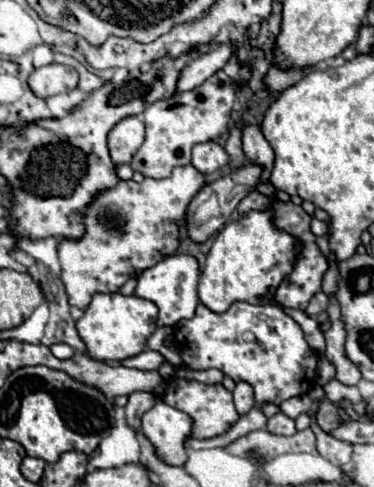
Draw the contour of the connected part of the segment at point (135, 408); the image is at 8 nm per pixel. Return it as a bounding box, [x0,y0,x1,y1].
[126,391,156,429]

